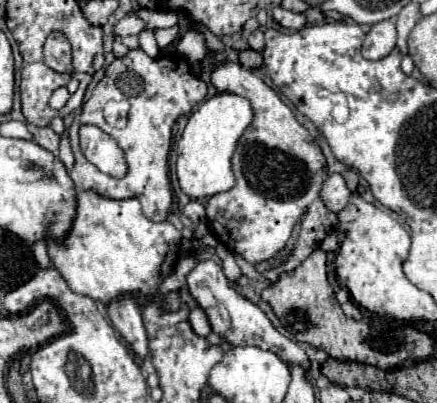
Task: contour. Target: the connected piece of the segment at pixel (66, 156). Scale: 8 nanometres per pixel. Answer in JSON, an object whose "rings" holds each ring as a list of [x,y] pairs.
{"rings":[[[61,137],[61,153],[59,153],[59,159],[61,159],[61,161],[63,161],[63,165],[67,167],[67,171],[71,171],[71,167],[73,167],[73,163],[71,163],[73,153],[71,153],[69,139],[67,139],[67,137]]]}

